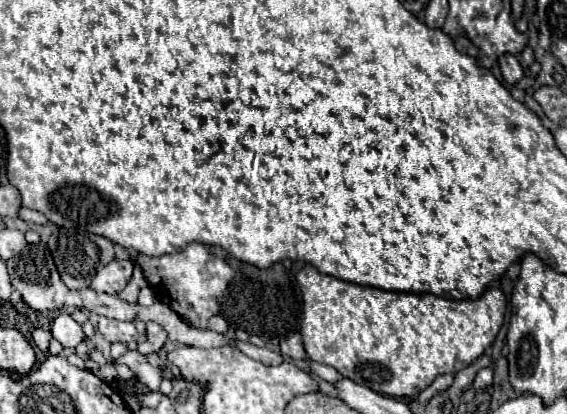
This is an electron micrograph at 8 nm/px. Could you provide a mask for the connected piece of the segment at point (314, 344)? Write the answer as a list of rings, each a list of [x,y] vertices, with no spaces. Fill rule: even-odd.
[[[307,264],[297,274],[297,284],[303,292],[303,324],[301,336],[309,360],[337,368],[345,378],[363,384],[379,394],[393,398],[415,396],[425,390],[435,376],[455,374],[475,362],[495,340],[505,318],[505,294],[501,288],[487,288],[477,300],[459,304],[433,294],[411,292],[387,292],[381,288],[351,284],[327,274],[321,274],[315,266]]]

